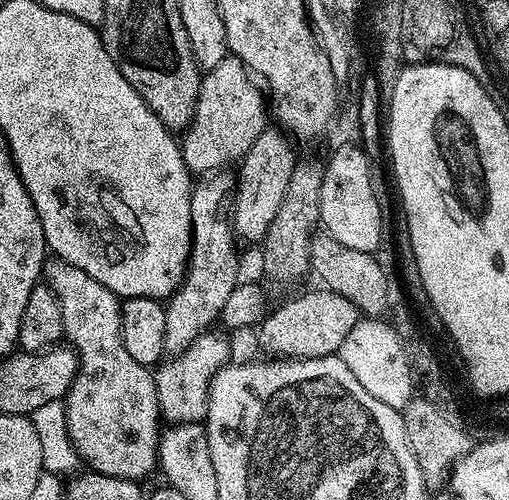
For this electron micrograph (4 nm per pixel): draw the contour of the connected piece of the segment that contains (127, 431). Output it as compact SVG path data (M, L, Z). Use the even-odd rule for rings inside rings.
M50 259L43 269L43 280L59 302L59 310L63 314L64 339L78 355L77 373L68 394L63 397L67 434L74 450L92 471L120 480L144 481L144 476L151 475L158 467L158 444L163 421L154 373L146 365L135 362L135 358L127 354L127 346L123 346L122 301L111 290L107 290L103 282L95 282L91 274L83 274L79 266L71 266L66 260Z

